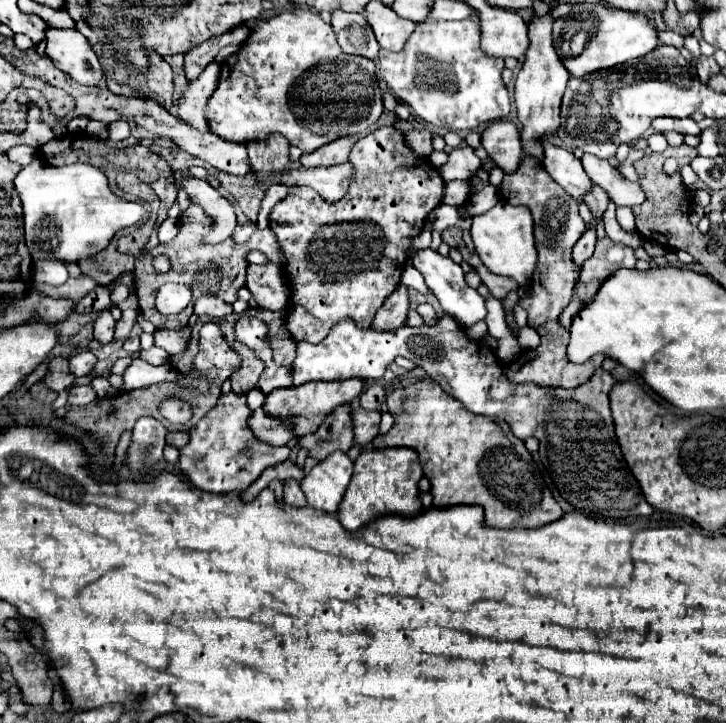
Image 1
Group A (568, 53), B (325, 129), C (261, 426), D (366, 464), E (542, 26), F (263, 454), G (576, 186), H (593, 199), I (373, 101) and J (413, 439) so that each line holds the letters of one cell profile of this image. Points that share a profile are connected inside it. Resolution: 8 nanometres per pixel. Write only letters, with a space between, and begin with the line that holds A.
A
B I
C
D
E
F
G
H
J

